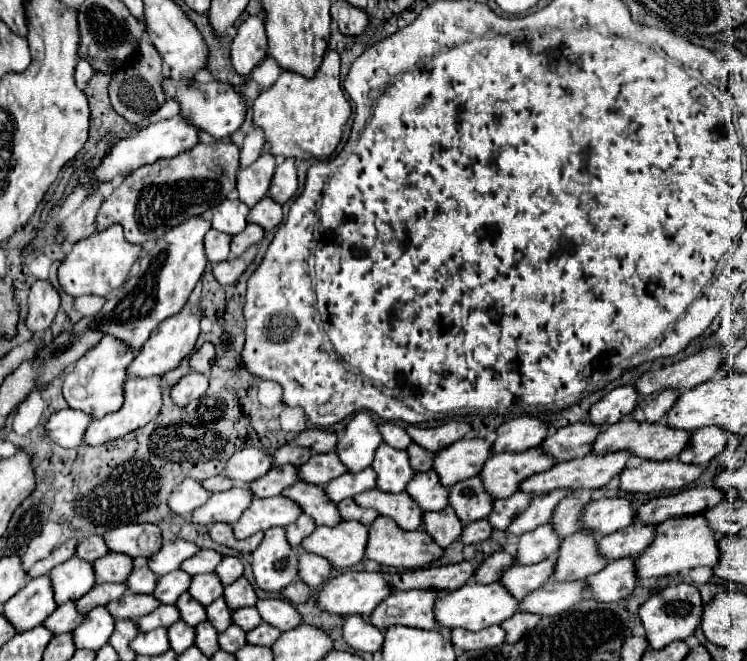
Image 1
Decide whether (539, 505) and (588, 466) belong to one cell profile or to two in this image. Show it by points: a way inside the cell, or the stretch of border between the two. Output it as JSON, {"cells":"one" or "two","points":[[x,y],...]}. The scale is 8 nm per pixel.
{"cells":"two","points":[[531,497],[534,497],[535,495],[543,495],[543,493],[555,491],[555,489],[565,489],[567,491],[574,492]]}

